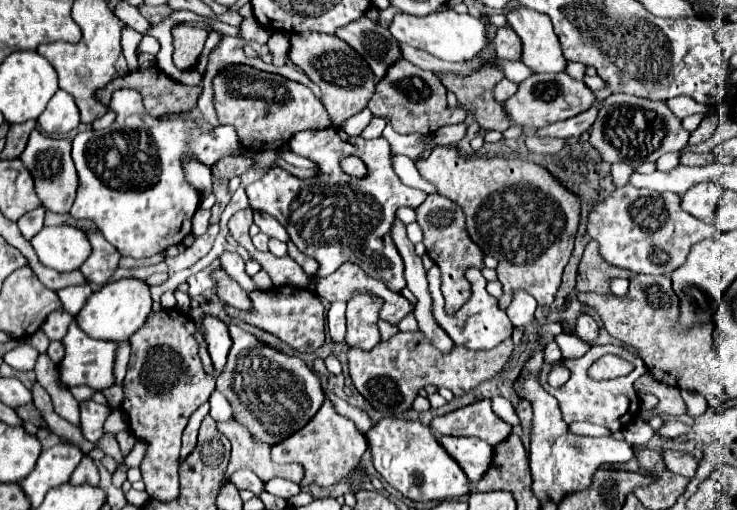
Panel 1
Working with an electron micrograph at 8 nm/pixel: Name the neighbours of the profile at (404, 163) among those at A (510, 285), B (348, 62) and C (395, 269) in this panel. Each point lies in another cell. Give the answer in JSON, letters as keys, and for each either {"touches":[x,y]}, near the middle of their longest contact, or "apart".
{"A":{"touches":[425,179]},"B":"apart","C":{"touches":[402,181]}}

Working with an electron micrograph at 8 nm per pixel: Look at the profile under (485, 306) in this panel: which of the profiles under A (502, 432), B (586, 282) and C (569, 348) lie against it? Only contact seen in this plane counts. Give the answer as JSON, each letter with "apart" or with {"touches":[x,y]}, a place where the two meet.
{"A":"apart","B":"apart","C":"apart"}

